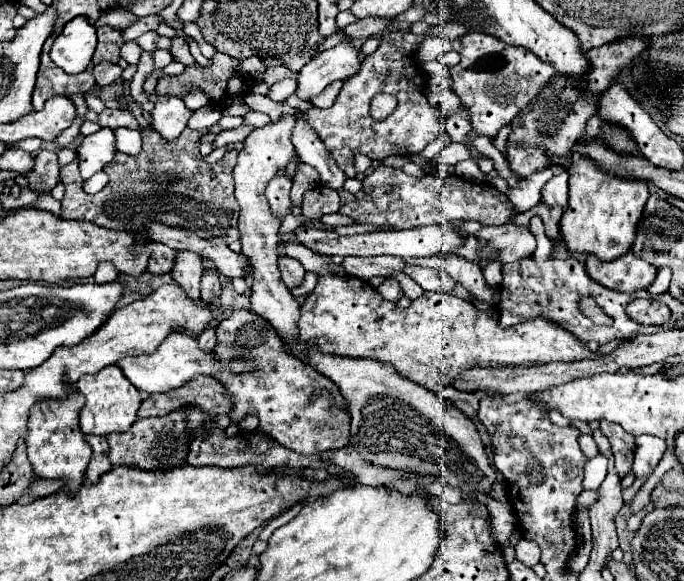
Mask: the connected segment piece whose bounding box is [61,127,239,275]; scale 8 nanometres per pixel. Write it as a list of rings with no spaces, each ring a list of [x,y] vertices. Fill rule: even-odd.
[[[185,129],[177,141],[167,141],[161,135],[155,135],[155,131],[141,131],[143,149],[139,155],[125,155],[121,151],[115,151],[113,161],[104,171],[111,175],[111,183],[99,193],[99,195],[87,195],[81,191],[83,179],[79,175],[77,159],[65,167],[61,167],[61,183],[65,185],[65,197],[63,197],[63,219],[77,219],[77,221],[91,221],[95,225],[107,227],[107,229],[119,229],[119,231],[131,231],[137,235],[139,243],[149,247],[153,251],[149,259],[149,271],[155,275],[169,273],[175,261],[175,251],[165,247],[163,243],[153,243],[147,239],[147,233],[139,229],[139,225],[149,223],[151,219],[159,219],[161,223],[183,227],[189,231],[195,231],[201,239],[213,239],[213,243],[233,243],[239,239],[237,219],[239,219],[239,203],[233,195],[233,167],[237,163],[237,151],[231,149],[225,153],[225,157],[217,163],[203,161],[199,153],[199,141],[205,137],[209,129],[193,131]],[[163,171],[175,171],[179,179],[187,179],[191,187],[197,189],[191,193],[187,191],[187,183],[179,183],[179,187],[155,187],[155,183],[143,183],[139,175],[157,175]]]

